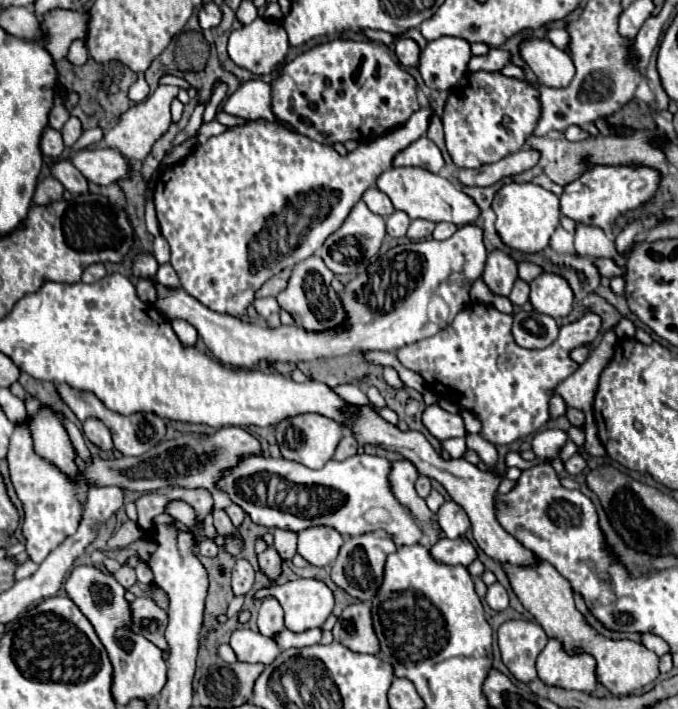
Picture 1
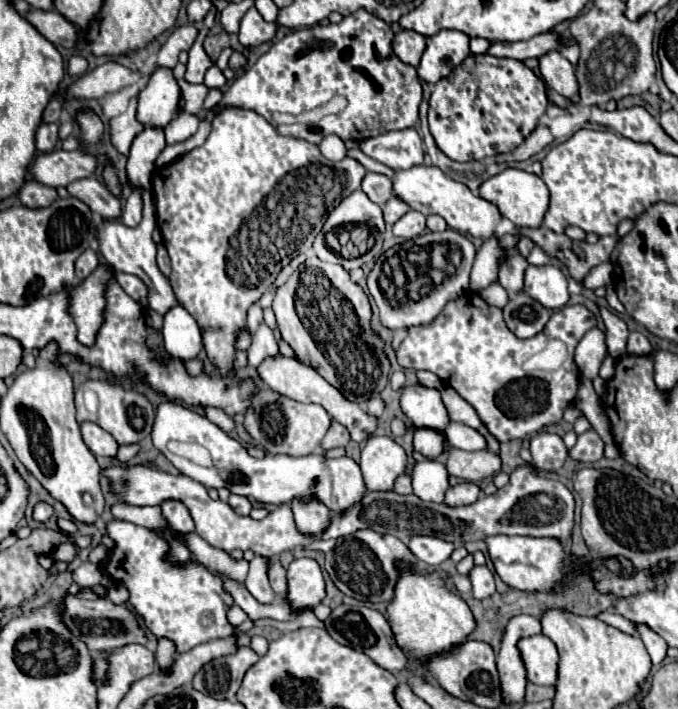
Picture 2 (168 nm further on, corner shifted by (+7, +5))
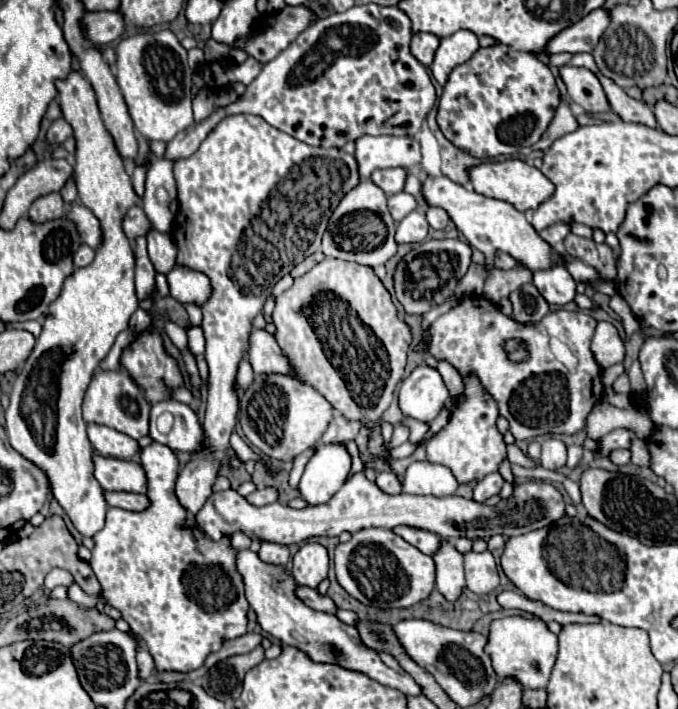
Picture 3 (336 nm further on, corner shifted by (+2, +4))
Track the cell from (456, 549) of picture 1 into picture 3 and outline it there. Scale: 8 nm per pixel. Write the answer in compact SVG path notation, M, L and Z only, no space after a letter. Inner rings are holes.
M398 526L398 530L394 530L394 532L428 556L434 556L440 548L440 538L426 530L406 530L406 526Z

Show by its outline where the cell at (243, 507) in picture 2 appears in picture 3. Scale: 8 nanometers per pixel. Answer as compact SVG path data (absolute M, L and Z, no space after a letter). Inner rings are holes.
M264 488L264 490L256 490L256 492L248 494L246 500L252 506L266 506L266 504L272 504L278 500L278 492L276 492L276 488Z

